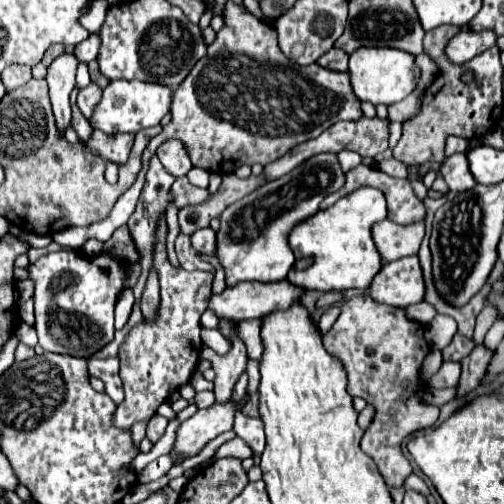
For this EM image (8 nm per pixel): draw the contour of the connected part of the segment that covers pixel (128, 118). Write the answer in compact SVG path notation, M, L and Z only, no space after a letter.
M110 81L104 89L102 101L94 111L92 127L106 133L136 133L140 129L148 129L160 123L160 119L170 111L172 89L160 83L144 83L144 81Z

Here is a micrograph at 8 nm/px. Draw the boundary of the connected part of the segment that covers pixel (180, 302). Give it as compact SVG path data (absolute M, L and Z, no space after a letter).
M160 221L158 227L158 235L156 235L156 249L154 249L154 269L158 273L160 279L160 313L158 319L154 323L150 321L142 321L140 325L136 325L130 335L126 337L118 357L120 357L120 379L124 383L124 393L126 399L122 405L118 405L116 415L114 415L114 423L116 427L122 429L130 429L138 419L150 419L156 413L156 407L160 403L164 403L168 399L168 395L182 387L184 383L190 381L190 375L196 371L196 363L198 363L198 353L202 347L200 341L200 315L206 311L208 299L210 299L210 289L212 289L212 279L214 273L210 271L186 271L186 269L176 269L170 265L168 261L168 253L166 253L166 221Z

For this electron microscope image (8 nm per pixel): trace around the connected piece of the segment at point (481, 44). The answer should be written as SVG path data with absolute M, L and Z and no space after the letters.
M460 31L458 37L454 37L448 47L446 47L446 55L450 57L452 63L466 63L470 59L474 59L476 55L480 55L482 51L490 49L496 45L496 33L494 31Z

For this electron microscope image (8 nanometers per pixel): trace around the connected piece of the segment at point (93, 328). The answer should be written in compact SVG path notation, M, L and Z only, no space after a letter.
M60 249L40 257L30 265L30 279L34 279L34 313L38 344L44 351L64 353L72 357L90 357L114 339L114 307L124 289L132 289L140 277L140 263L124 261L116 255L86 257L74 249Z

